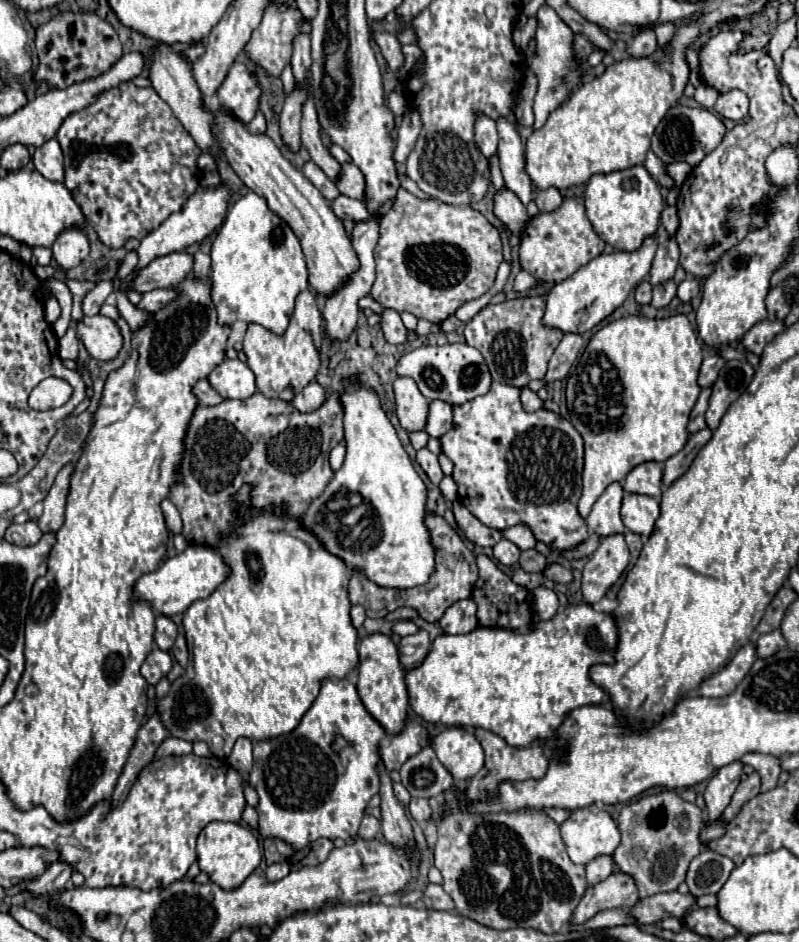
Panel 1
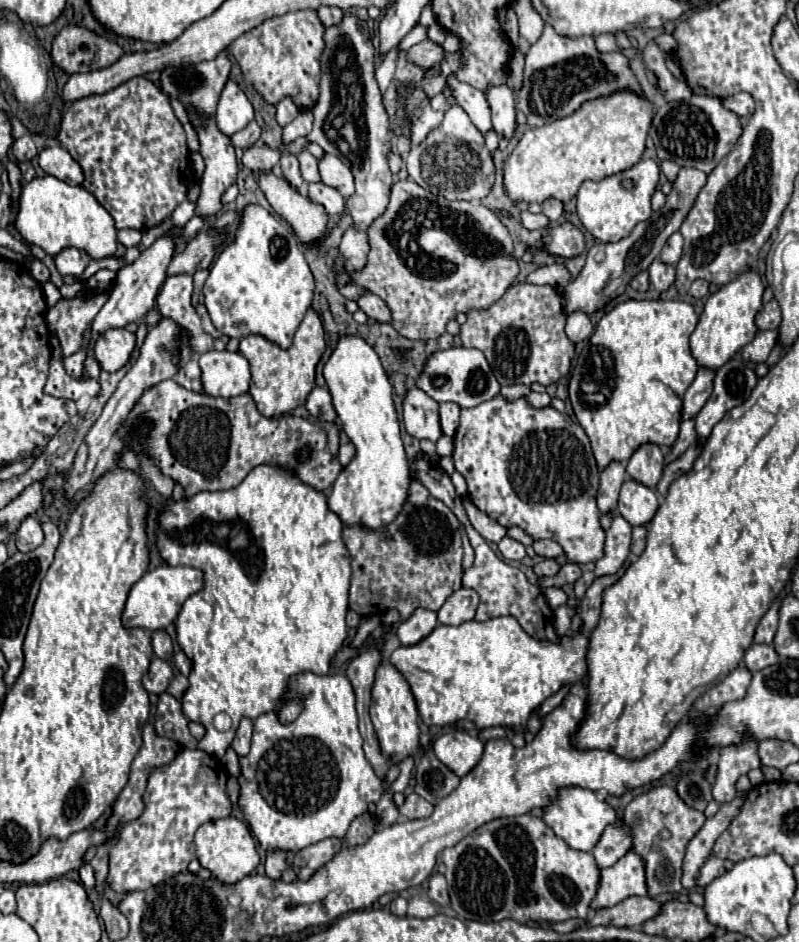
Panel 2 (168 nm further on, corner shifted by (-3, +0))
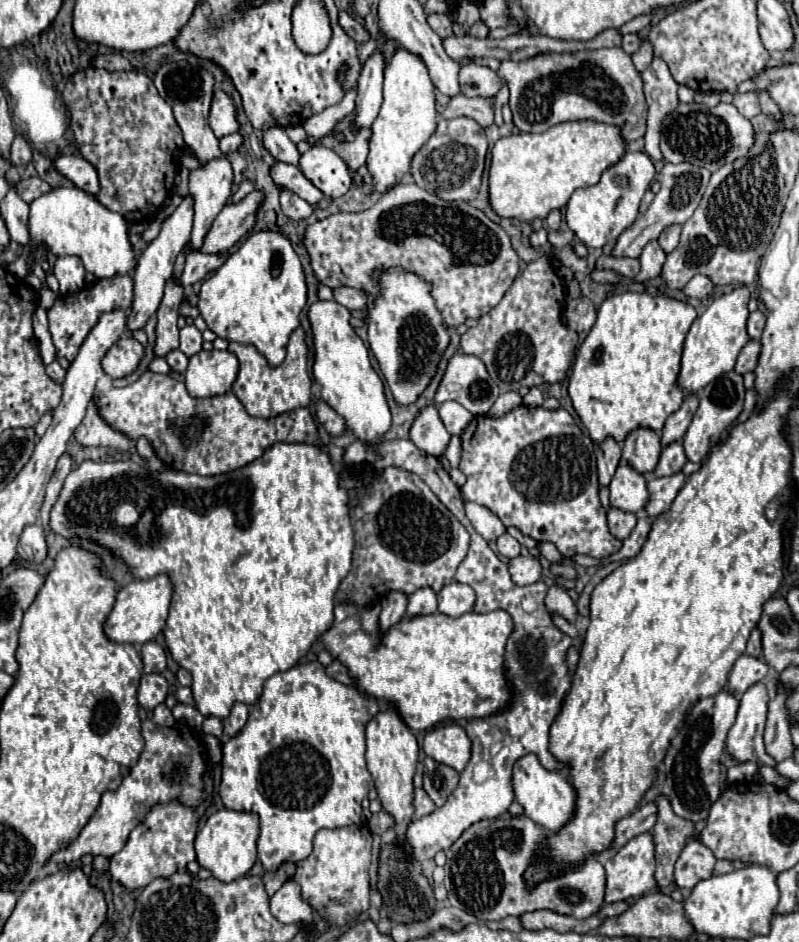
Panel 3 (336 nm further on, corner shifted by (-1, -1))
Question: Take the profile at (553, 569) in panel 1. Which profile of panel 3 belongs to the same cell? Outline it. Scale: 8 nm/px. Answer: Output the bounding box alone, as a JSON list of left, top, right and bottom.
[509,556,541,586]

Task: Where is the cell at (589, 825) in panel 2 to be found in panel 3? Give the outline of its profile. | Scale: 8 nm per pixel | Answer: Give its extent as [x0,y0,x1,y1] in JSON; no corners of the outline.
[511,754,575,832]

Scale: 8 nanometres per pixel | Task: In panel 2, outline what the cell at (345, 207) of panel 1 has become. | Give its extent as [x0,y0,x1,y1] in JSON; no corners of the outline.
[309,183,347,215]

